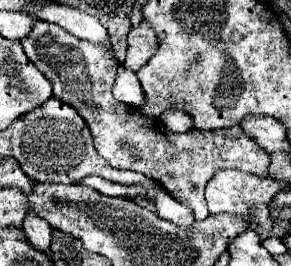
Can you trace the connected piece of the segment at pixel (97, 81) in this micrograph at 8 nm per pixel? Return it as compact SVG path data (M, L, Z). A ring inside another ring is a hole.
M38 20L28 38L22 40L28 60L50 80L54 98L70 104L86 120L94 148L114 168L142 172L148 178L160 182L172 198L190 206L195 220L204 220L210 213L204 192L210 176L222 168L236 168L254 176L268 178L270 158L254 140L250 140L240 126L220 130L188 130L176 134L162 122L142 116L138 108L126 106L112 96L112 84L116 76L116 62L104 52L102 46L88 40L78 40L64 28Z

